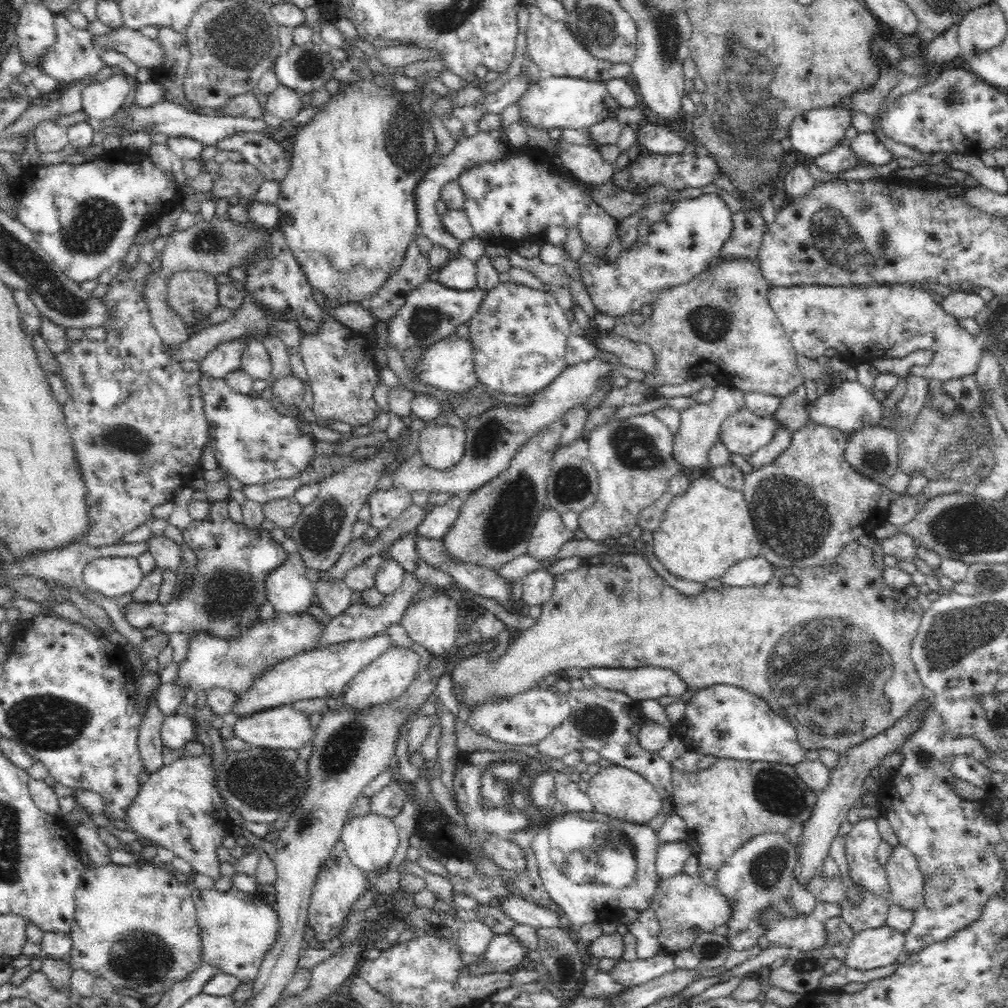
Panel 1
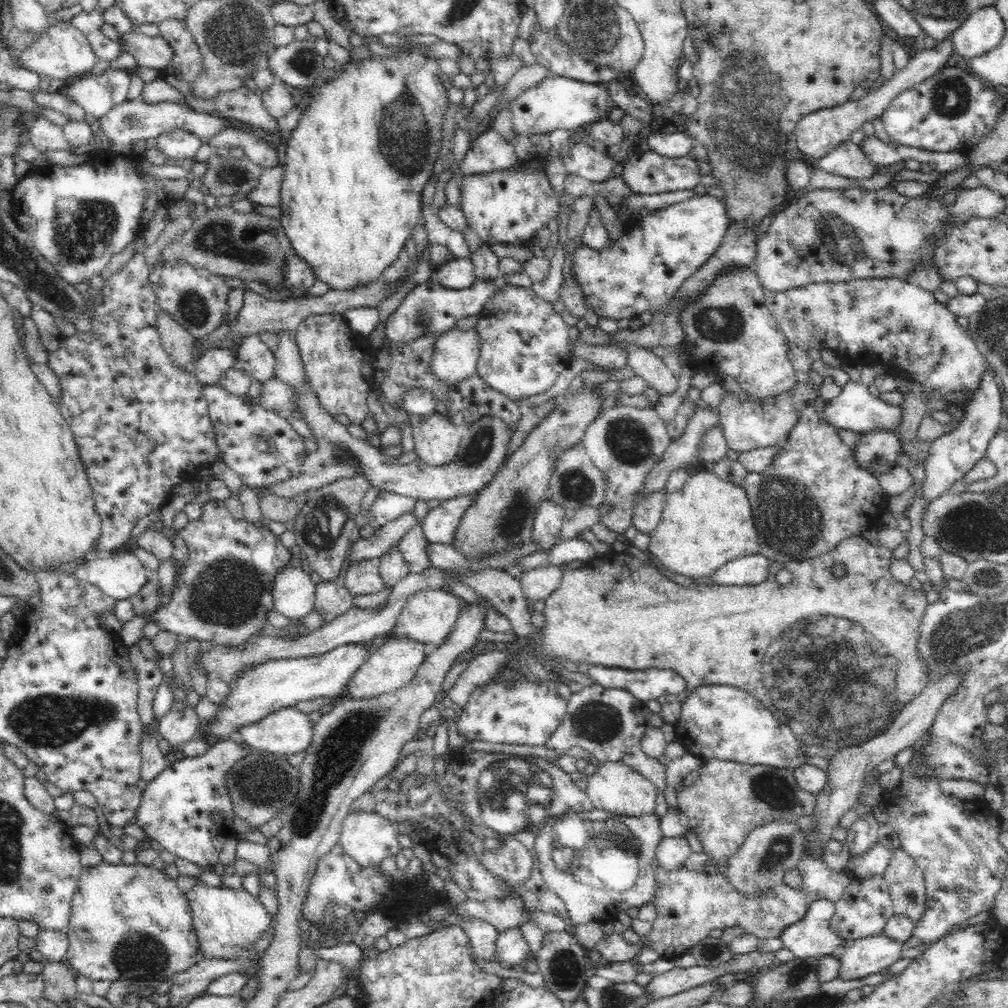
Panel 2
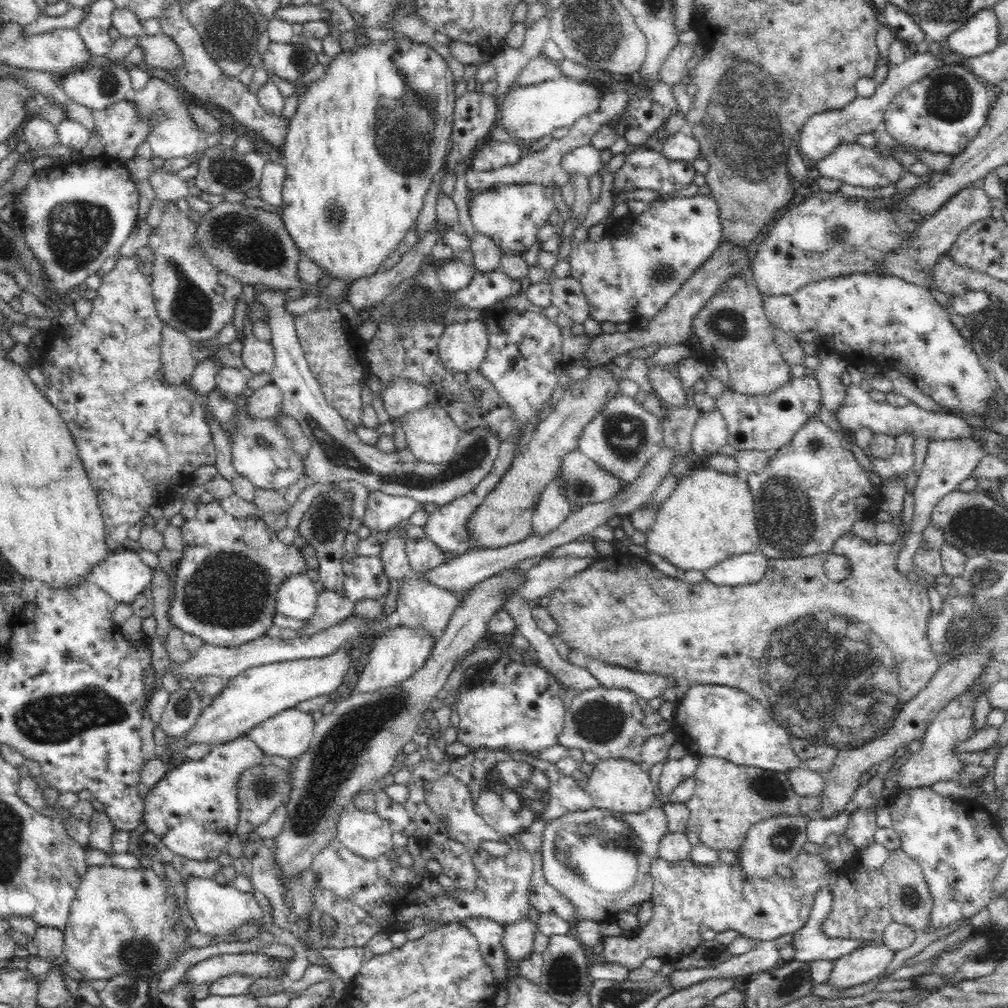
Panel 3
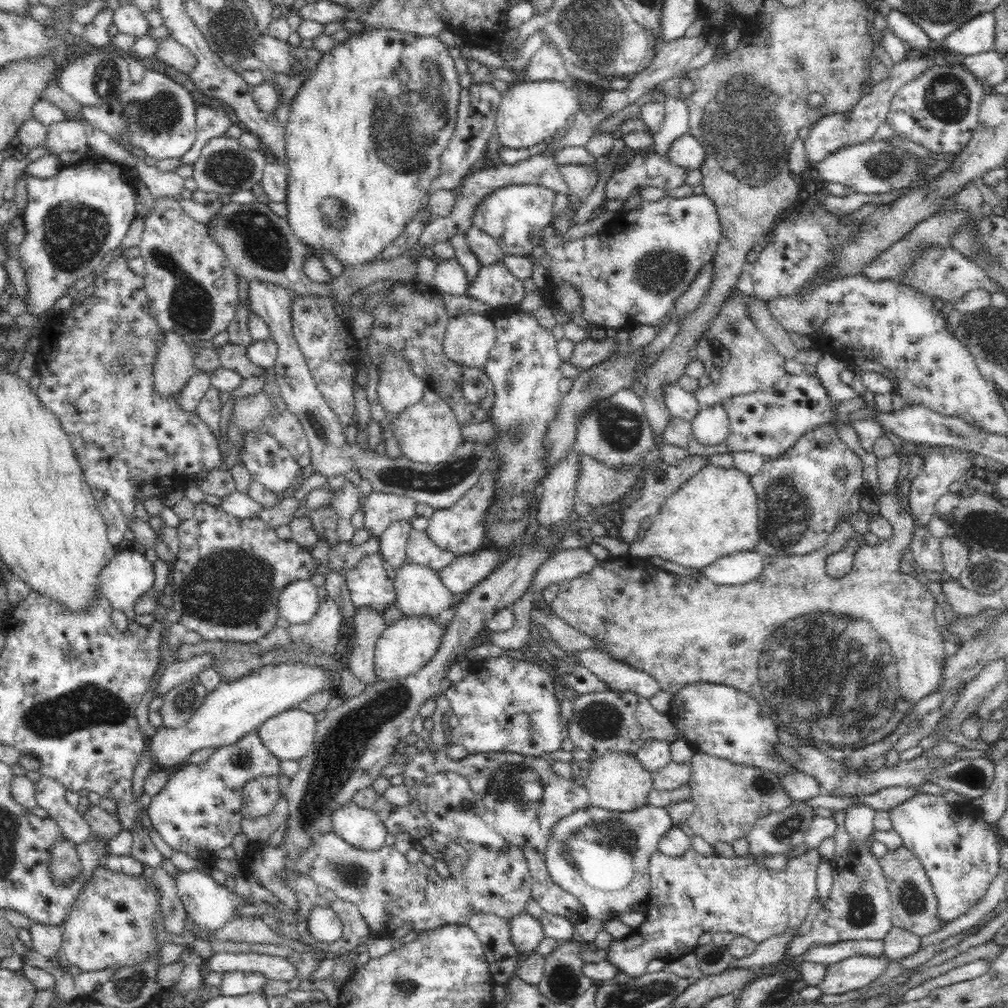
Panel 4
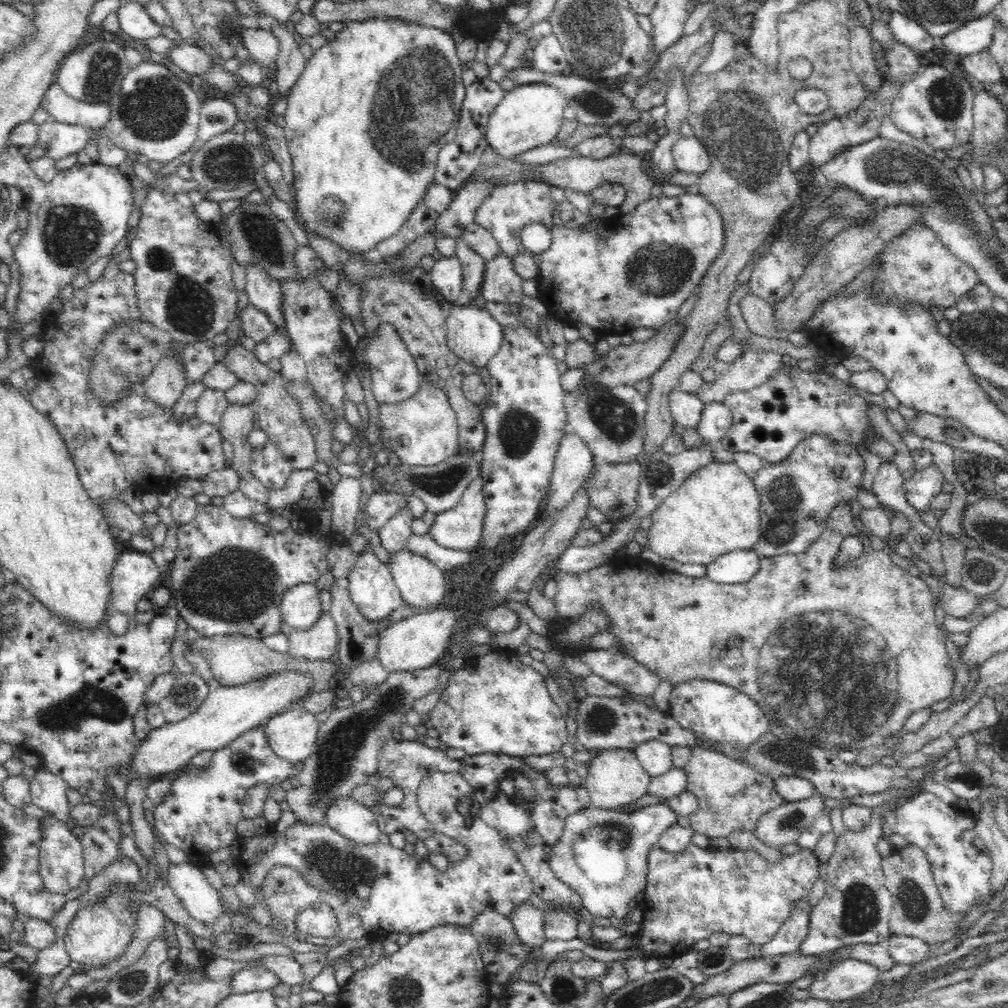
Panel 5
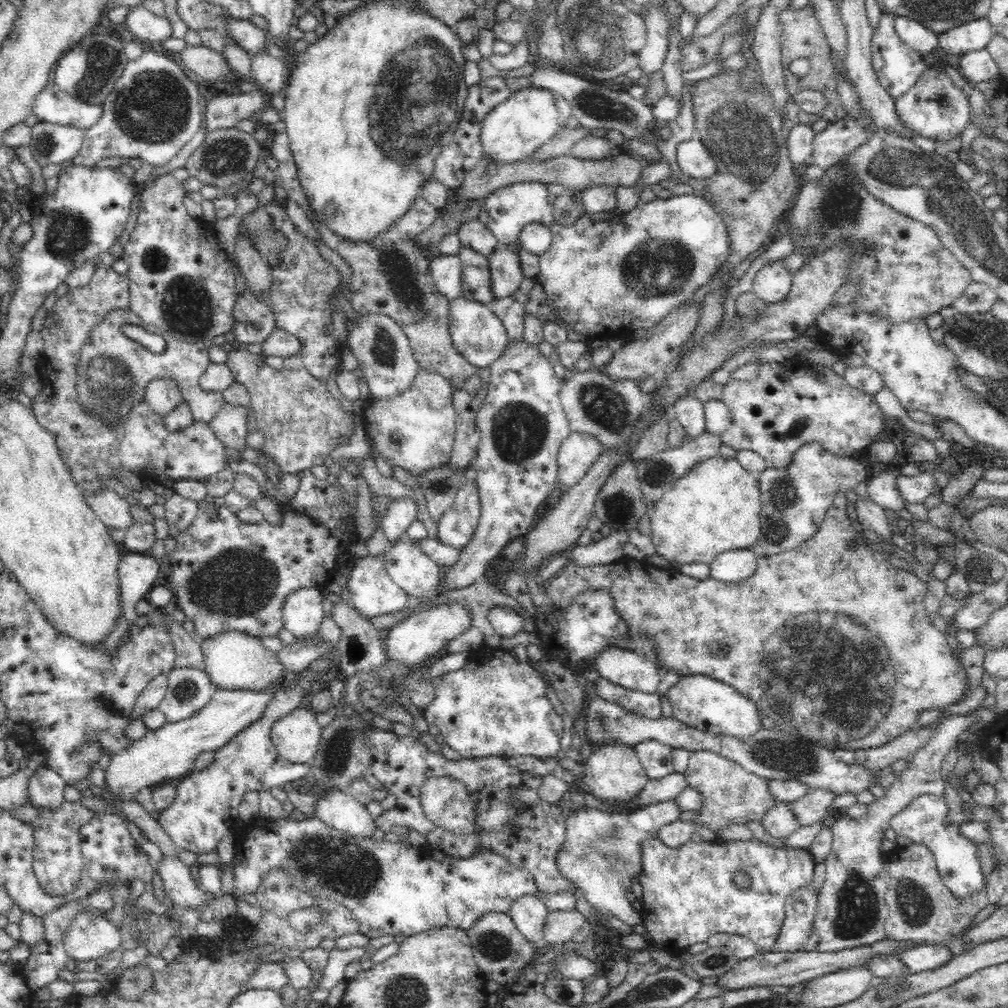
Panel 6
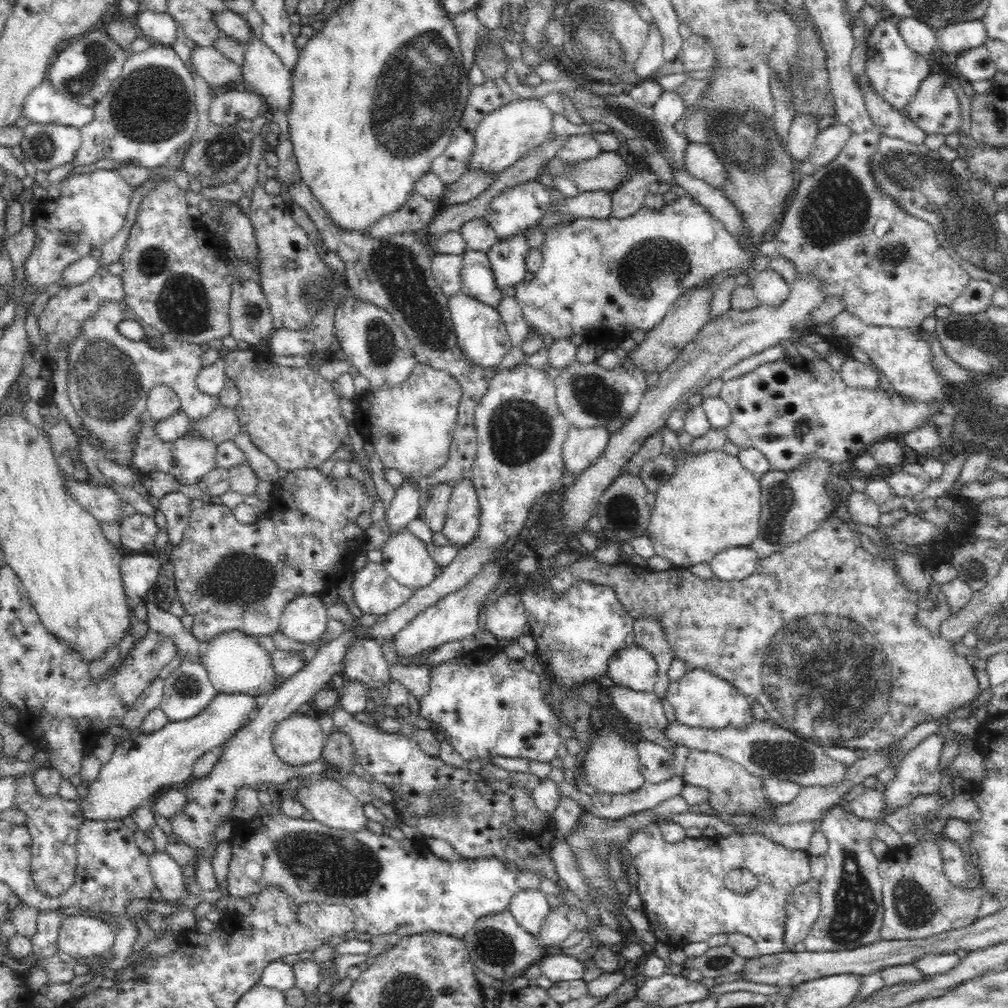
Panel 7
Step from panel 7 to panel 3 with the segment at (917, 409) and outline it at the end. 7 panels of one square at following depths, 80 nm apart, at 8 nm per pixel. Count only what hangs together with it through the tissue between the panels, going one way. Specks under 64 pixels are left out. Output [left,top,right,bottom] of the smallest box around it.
[716,376,822,452]

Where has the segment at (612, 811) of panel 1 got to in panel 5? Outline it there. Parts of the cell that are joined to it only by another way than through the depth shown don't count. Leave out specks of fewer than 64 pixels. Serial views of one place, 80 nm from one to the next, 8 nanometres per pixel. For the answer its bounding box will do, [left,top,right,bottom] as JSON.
[582,749,651,810]

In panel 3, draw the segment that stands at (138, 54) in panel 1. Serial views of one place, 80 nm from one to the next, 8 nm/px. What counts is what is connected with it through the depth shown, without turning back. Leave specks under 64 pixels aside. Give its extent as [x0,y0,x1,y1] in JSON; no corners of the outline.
[136,32,182,71]

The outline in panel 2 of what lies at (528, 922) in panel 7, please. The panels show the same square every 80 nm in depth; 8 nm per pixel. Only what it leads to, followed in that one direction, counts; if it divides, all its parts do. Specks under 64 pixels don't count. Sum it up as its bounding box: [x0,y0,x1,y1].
[494,927,532,968]

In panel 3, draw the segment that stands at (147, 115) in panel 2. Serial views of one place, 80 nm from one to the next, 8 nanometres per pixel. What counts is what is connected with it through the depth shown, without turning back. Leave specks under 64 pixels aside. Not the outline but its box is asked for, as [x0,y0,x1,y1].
[93,100,153,162]

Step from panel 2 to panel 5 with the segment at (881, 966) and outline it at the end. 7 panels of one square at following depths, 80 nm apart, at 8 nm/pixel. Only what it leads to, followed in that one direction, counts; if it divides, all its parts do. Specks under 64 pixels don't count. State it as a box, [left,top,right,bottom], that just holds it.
[809,958,881,1002]

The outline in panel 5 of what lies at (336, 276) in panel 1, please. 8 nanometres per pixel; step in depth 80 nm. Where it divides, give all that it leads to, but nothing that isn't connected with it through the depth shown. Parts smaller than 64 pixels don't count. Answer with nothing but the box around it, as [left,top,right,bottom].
[283,18,465,258]

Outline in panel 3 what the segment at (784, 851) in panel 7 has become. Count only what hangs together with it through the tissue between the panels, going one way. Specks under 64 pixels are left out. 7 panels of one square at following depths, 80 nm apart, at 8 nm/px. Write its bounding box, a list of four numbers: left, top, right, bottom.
[601,850,838,971]

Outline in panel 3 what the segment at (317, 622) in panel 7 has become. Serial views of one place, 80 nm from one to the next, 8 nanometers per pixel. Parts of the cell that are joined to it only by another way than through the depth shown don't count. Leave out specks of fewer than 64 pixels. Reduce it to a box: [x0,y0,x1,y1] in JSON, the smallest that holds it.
[276,573,318,621]

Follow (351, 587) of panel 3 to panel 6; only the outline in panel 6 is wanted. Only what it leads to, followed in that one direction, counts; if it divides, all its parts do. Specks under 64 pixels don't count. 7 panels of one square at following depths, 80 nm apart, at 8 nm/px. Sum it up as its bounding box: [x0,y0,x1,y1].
[347,554,409,619]

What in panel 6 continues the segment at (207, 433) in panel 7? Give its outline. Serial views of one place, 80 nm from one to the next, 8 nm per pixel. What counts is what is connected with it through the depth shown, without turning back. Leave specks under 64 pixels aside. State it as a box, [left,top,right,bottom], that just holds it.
[210,402,248,456]

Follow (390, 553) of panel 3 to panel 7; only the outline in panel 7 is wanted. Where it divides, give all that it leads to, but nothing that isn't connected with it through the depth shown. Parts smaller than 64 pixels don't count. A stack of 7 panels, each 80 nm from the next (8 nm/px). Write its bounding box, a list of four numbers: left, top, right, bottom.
[385,482,419,534]

